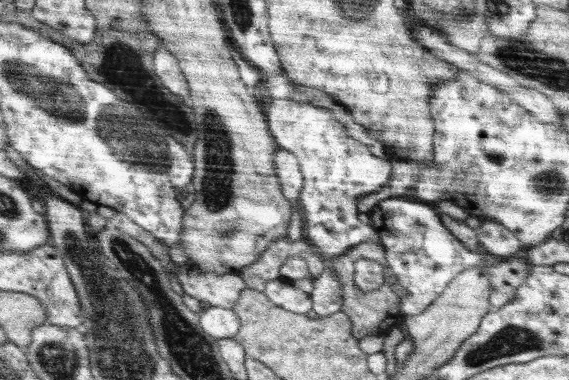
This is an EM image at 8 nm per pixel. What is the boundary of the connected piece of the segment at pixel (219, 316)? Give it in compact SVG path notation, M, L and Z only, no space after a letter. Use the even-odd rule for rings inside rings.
M210 306L200 313L199 318L202 330L216 339L232 338L242 326L233 309Z

